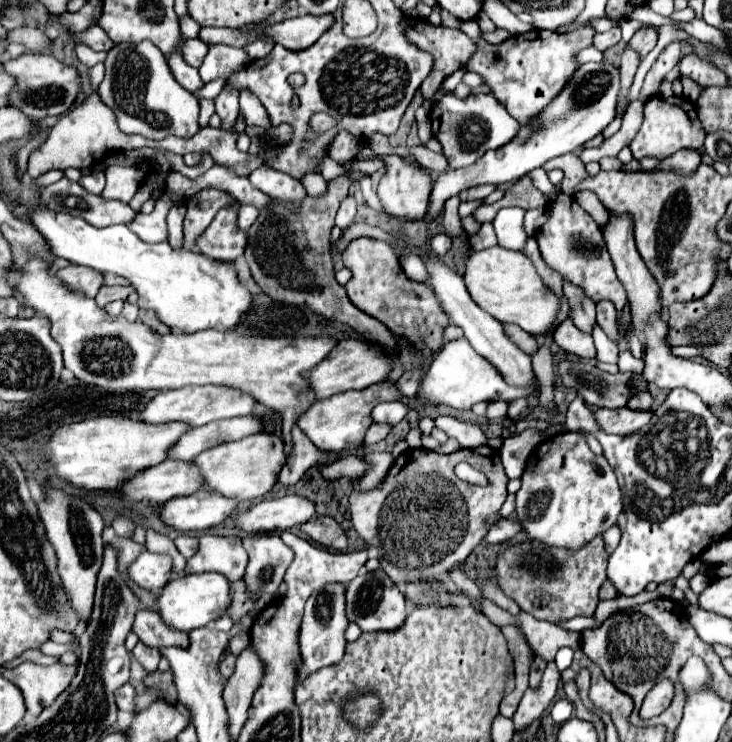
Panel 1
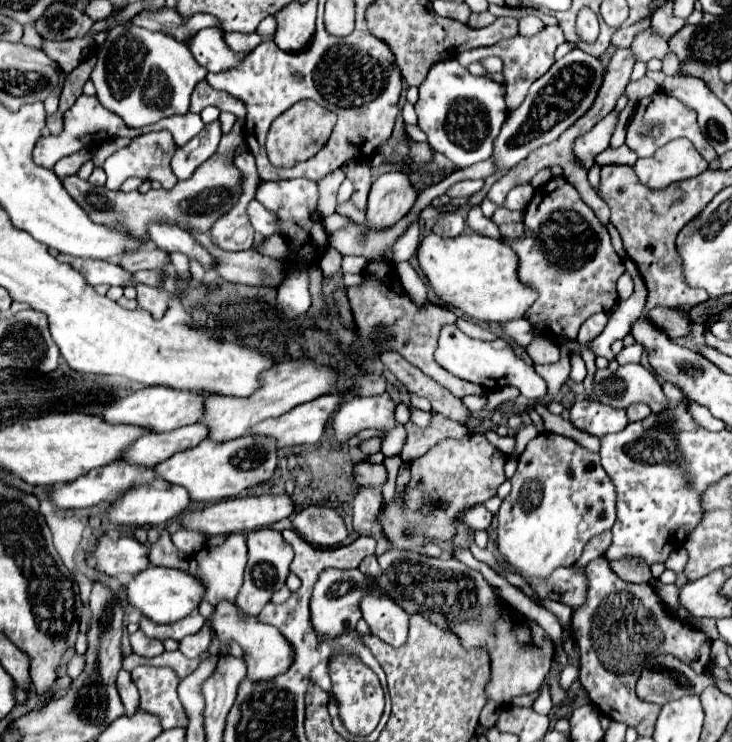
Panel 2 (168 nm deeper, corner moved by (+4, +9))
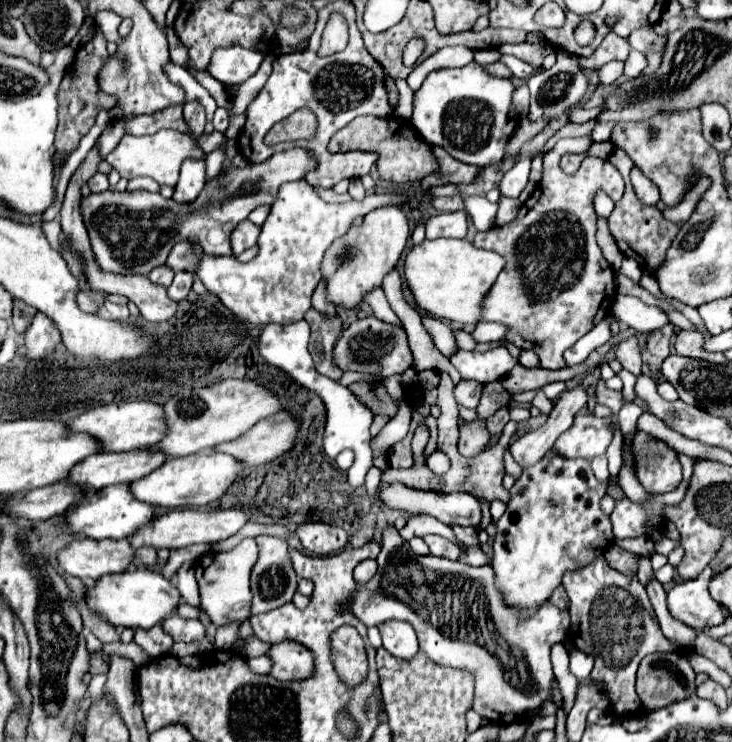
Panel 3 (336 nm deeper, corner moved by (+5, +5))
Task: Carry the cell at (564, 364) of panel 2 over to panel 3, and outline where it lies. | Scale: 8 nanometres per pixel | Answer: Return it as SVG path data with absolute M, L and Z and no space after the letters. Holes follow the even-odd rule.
M563 138L555 144L551 152L545 154L543 158L543 180L533 192L533 196L521 206L517 220L513 224L505 226L495 226L487 232L477 232L473 244L477 248L493 250L501 254L507 264L493 284L489 296L485 298L485 316L481 318L483 322L501 322L511 328L511 332L505 336L509 342L517 344L519 348L533 350L539 360L541 368L549 370L561 370L565 368L565 358L563 352L573 346L581 336L585 336L595 324L599 324L605 316L609 316L611 306L615 302L615 270L611 264L603 258L601 248L595 242L595 208L593 208L593 196L601 188L609 196L623 196L623 178L609 164L609 160L601 158L585 158L581 168L575 174L565 174L559 166L561 156L565 154L575 154L575 152L587 152L591 146L591 138Z

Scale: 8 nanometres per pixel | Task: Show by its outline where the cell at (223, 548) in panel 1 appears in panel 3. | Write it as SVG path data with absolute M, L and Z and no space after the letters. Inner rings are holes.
M253 538L241 540L229 552L207 554L195 564L195 578L199 582L201 608L211 618L215 626L225 626L231 622L243 622L249 616L251 608L251 590L249 590L249 572L257 560L257 544Z

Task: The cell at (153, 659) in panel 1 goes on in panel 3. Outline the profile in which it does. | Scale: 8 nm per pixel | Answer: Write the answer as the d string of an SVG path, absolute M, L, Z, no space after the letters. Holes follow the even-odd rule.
M157 624L149 630L135 630L135 644L139 644L151 658L161 658L171 652L173 638Z

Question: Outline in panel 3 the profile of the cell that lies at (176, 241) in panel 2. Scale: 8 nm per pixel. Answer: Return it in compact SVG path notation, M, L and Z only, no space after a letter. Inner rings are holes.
M295 180L295 182L287 182L279 188L277 192L277 200L271 204L271 212L265 220L265 224L261 226L261 234L259 234L259 254L243 264L239 262L235 256L209 256L209 254L201 254L197 260L197 278L205 284L205 288L209 292L213 292L215 296L219 296L219 300L243 322L253 322L253 324L269 324L269 322L279 322L279 324L289 324L295 320L301 320L305 316L305 312L311 306L311 294L317 286L317 282L321 280L321 260L327 252L327 248L341 238L349 226L351 220L355 216L365 216L371 210L385 206L388 204L402 205L410 194L374 194L366 196L362 201L350 201L347 204L327 204L317 190L307 184L305 180Z

